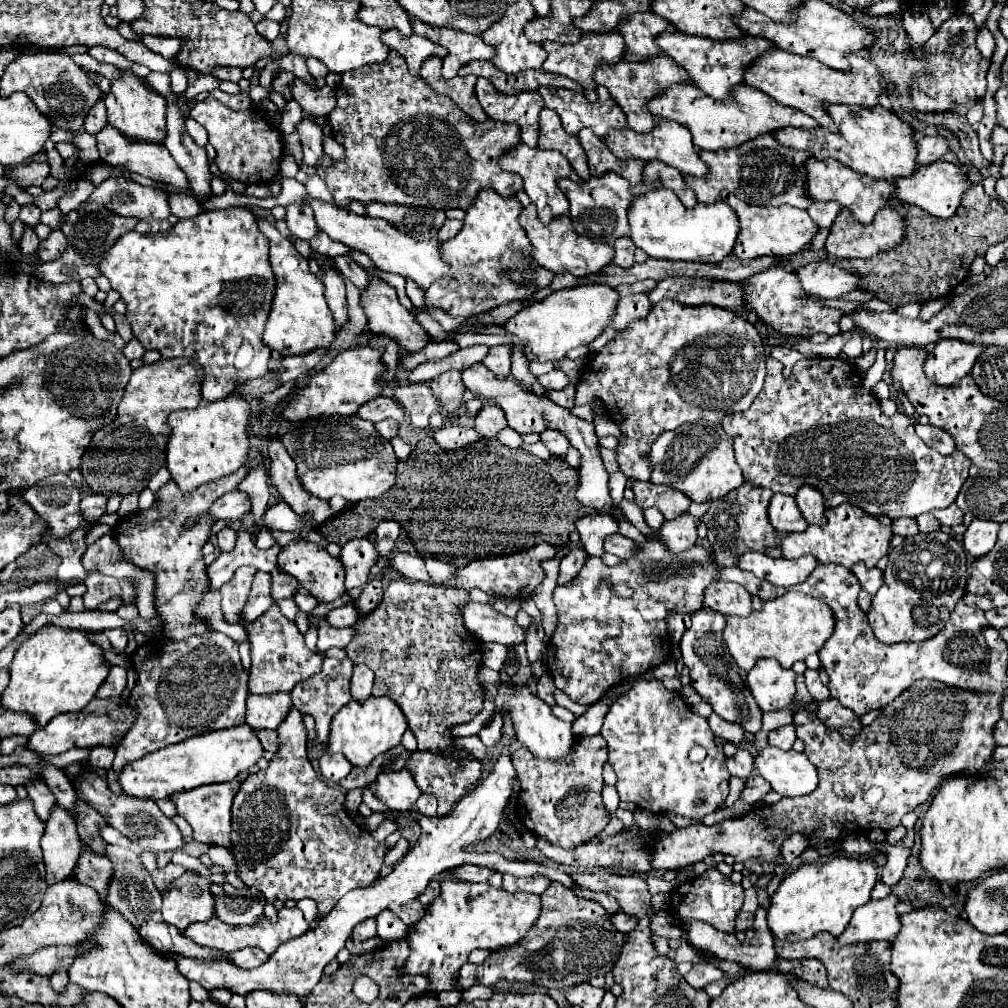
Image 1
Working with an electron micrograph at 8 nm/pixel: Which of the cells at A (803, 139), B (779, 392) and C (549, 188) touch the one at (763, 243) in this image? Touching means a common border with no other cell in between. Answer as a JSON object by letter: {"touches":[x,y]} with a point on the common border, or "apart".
{"A":"apart","B":"apart","C":"apart"}

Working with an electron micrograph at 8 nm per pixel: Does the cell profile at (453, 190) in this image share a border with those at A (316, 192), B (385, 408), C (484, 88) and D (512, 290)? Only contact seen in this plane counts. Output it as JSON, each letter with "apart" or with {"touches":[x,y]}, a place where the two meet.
{"A":{"touches":[329,191]},"B":"apart","C":{"touches":[508,122]},"D":{"touches":[494,190]}}

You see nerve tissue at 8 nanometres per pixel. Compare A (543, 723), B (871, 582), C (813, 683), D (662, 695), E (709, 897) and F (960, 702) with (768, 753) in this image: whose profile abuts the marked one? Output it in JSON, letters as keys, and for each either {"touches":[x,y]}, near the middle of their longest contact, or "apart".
{"A":"apart","B":"apart","C":"apart","D":"apart","E":"apart","F":{"touches":[817,779]}}

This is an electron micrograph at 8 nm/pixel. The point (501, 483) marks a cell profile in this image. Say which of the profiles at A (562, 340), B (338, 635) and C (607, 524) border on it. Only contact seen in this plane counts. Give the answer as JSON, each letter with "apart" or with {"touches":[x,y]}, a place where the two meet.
{"A":"apart","B":"apart","C":{"touches":[585,516]}}

